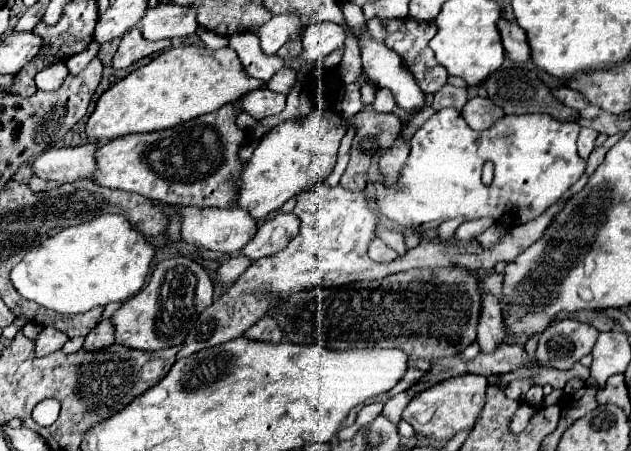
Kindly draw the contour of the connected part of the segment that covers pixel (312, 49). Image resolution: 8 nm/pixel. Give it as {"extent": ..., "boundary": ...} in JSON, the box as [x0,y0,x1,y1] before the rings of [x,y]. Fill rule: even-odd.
{"extent":[301,21,345,63],"boundary":[[[321,21],[315,25],[309,25],[303,37],[303,51],[301,59],[303,63],[317,63],[325,59],[335,49],[341,49],[345,45],[345,31],[337,23]]]}

